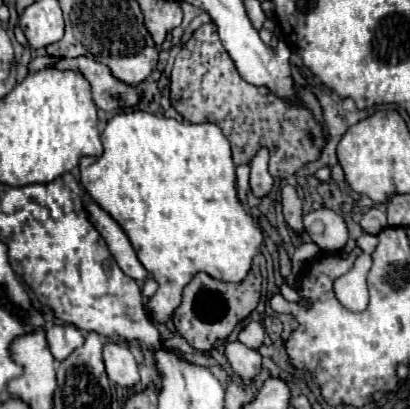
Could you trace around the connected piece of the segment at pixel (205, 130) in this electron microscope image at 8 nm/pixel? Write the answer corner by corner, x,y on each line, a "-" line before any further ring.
136,110
112,116
100,140
104,154
80,170
80,182
92,200
120,224
132,242
138,260
160,284
158,292
148,302
150,318
154,322
164,324
174,316
184,286
200,270
224,282
244,280
252,258
262,244
262,232
238,200
236,166
232,162
230,142
216,124
188,124

